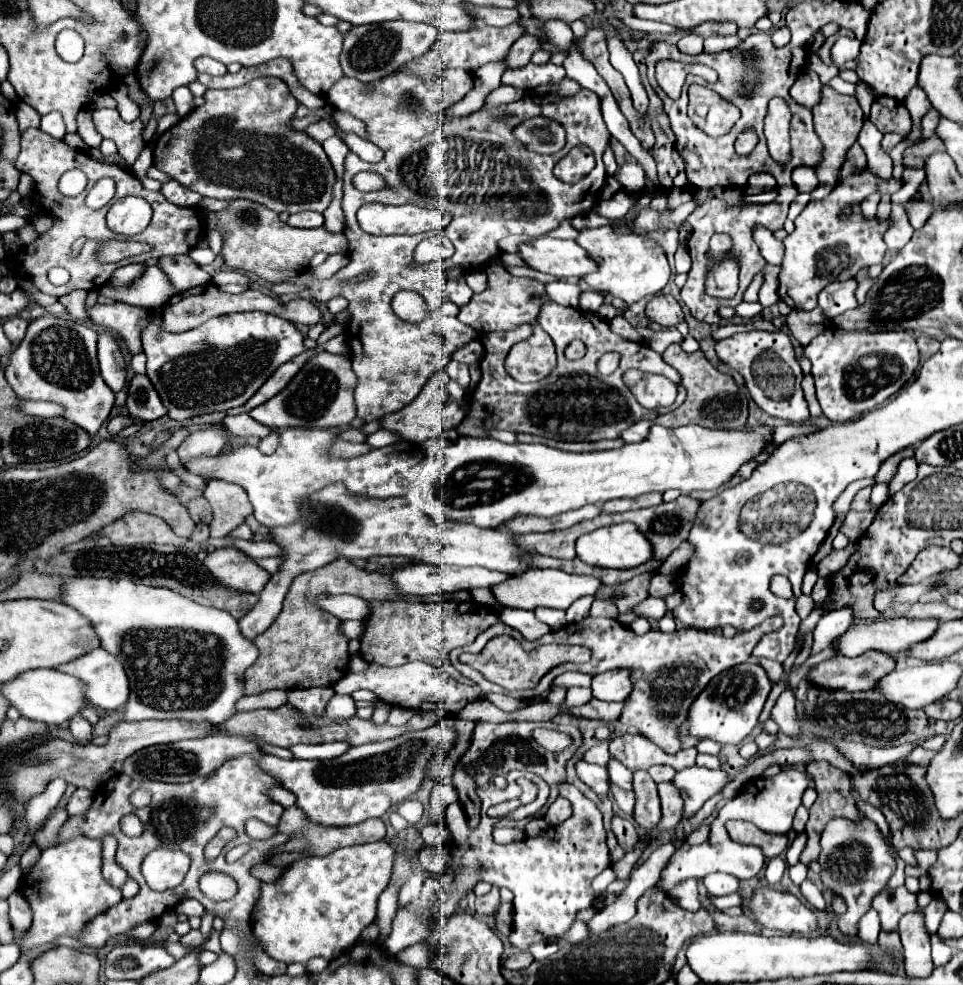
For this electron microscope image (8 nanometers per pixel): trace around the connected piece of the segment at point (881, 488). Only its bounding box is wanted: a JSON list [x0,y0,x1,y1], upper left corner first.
[871,484,887,510]

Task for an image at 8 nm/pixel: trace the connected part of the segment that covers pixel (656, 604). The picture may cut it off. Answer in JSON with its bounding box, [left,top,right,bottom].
[621,598,667,620]

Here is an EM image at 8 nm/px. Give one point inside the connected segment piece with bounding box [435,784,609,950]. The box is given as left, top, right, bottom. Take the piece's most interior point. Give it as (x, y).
(559, 867)

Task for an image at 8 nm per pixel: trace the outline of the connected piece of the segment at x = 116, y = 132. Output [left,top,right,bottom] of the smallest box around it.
[93,108,145,166]

